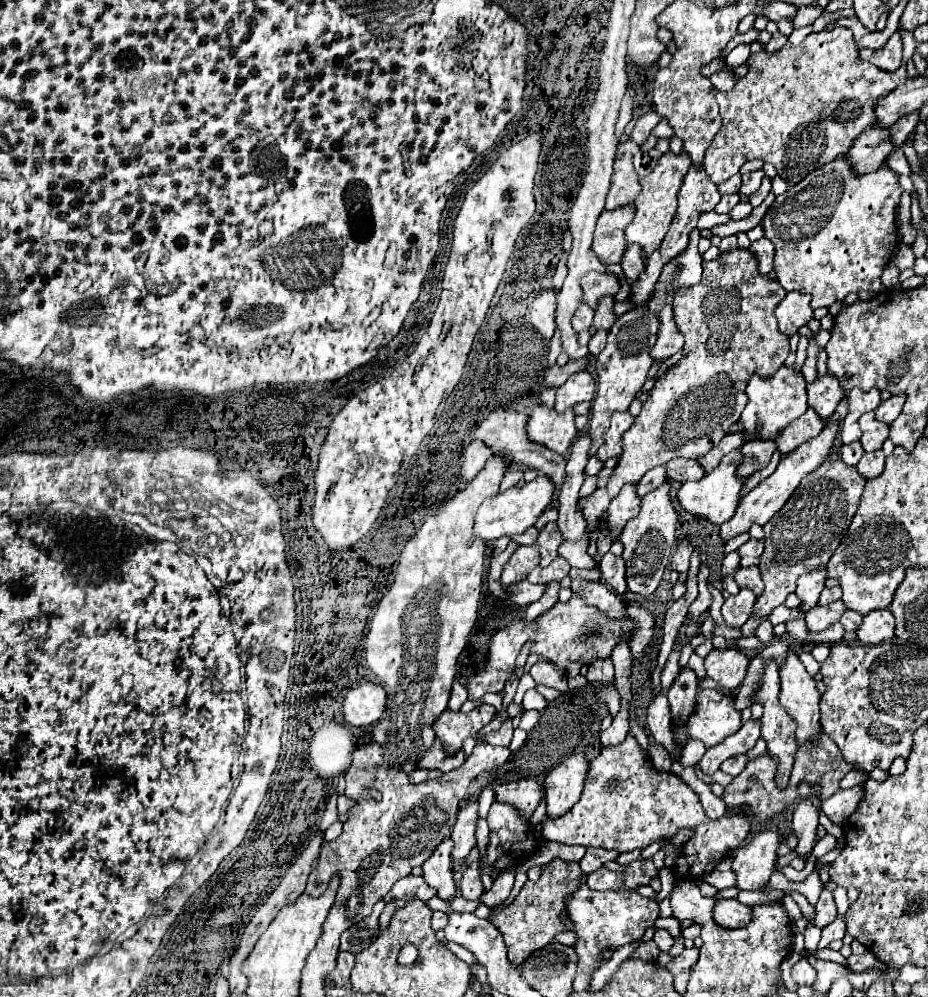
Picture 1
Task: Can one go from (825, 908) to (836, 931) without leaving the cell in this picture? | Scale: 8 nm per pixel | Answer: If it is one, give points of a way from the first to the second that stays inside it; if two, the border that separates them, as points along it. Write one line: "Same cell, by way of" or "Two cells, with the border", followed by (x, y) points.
Two cells, with the border (822, 929), (825, 926), (830, 925), (831, 922), (834, 922), (836, 920), (836, 917), (840, 915)

